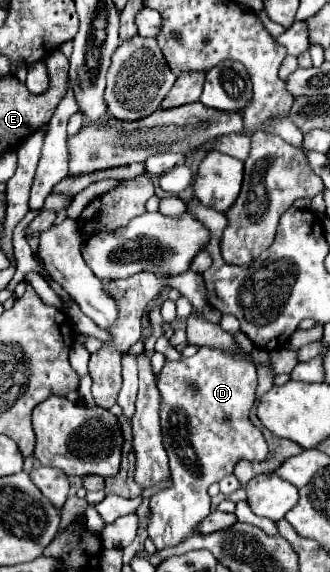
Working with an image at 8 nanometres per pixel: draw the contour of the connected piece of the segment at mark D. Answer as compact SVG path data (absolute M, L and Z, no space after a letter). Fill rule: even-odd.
M200 347L194 357L182 359L180 363L170 361L170 365L162 367L158 375L162 395L160 423L172 481L168 489L158 491L158 495L150 499L146 527L158 551L198 535L198 525L210 513L208 487L230 475L238 459L262 461L266 457L268 445L262 431L254 427L248 417L256 401L256 387L258 377L254 363L238 353L216 347ZM190 383L196 383L200 391L190 391Z

